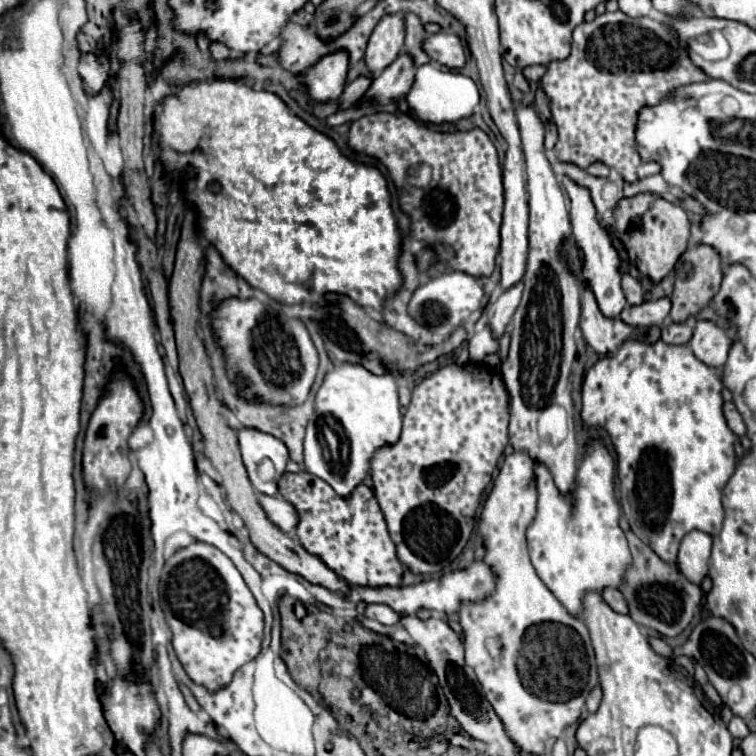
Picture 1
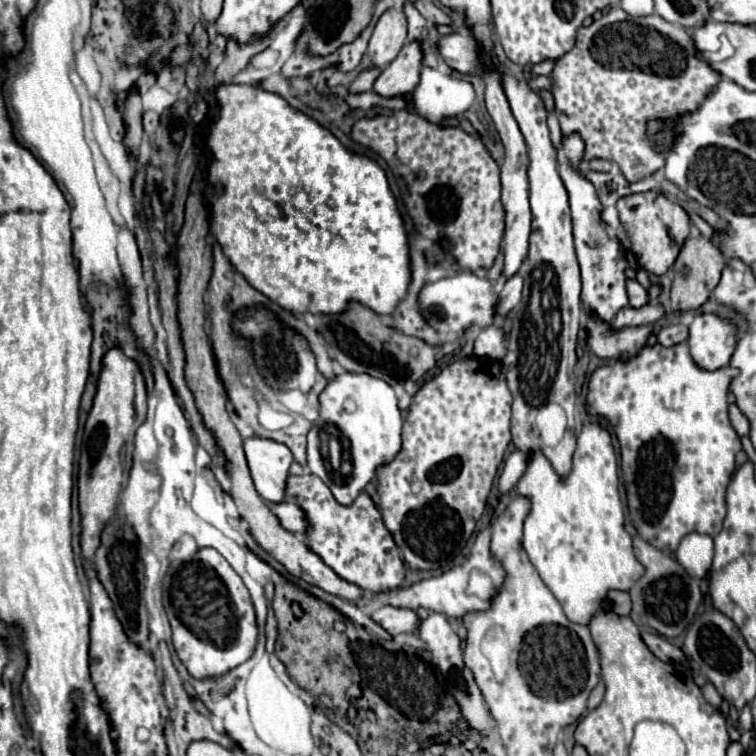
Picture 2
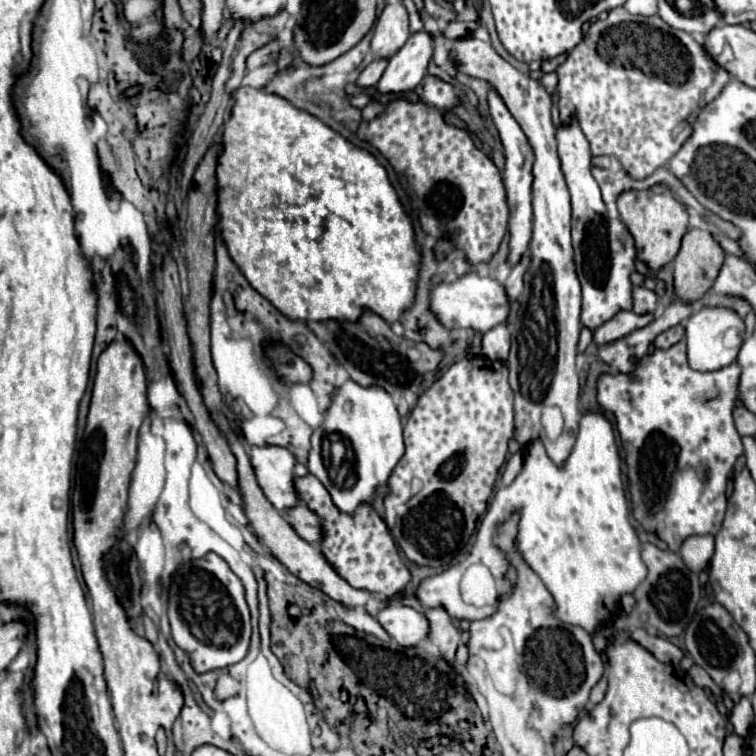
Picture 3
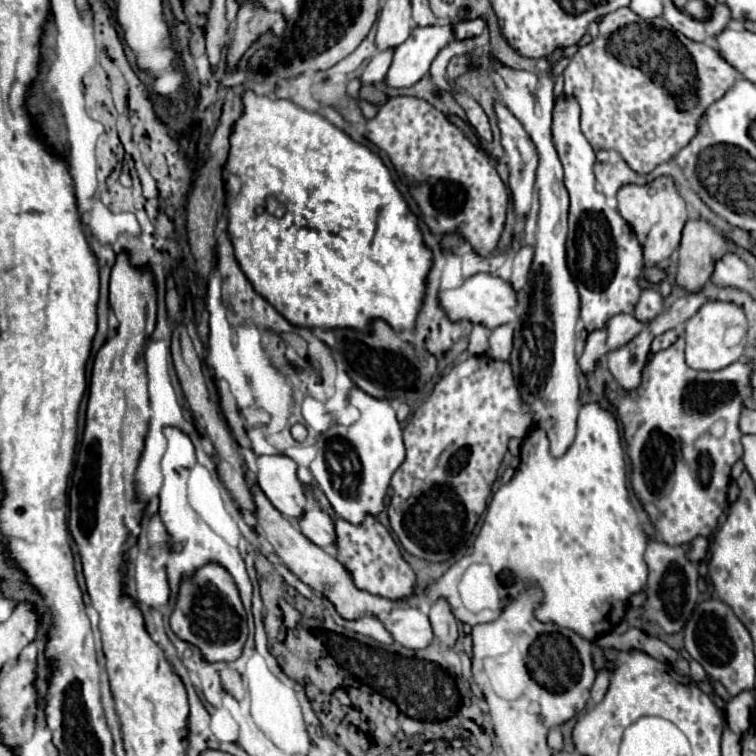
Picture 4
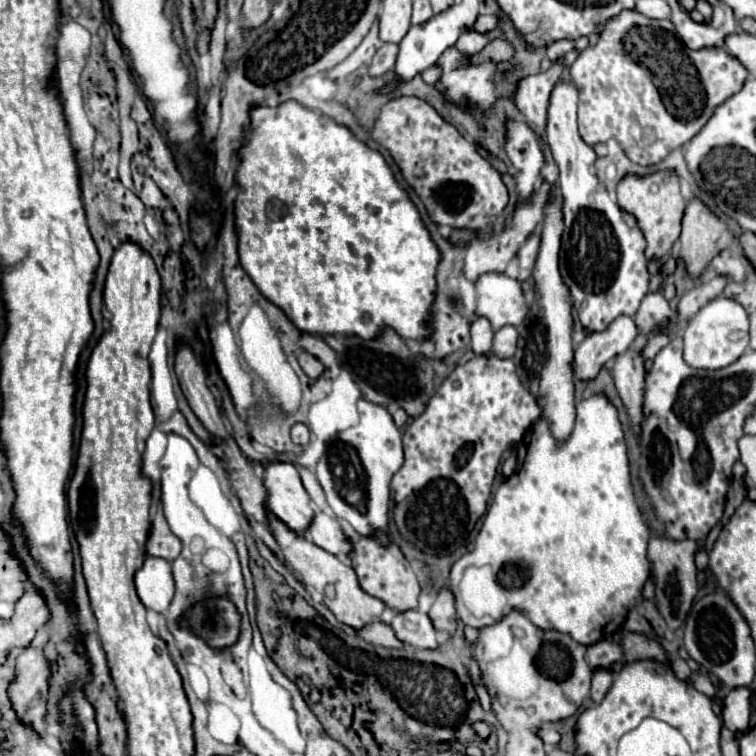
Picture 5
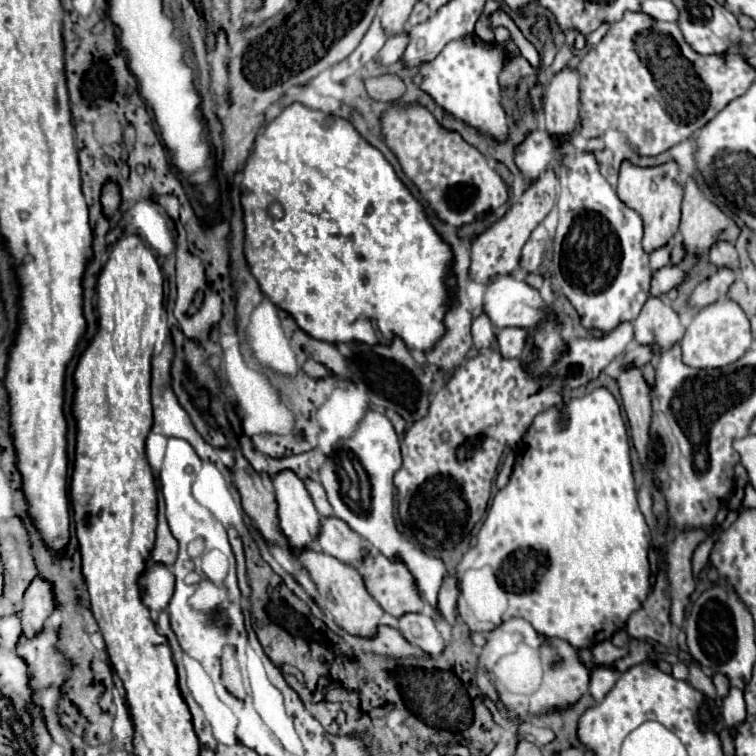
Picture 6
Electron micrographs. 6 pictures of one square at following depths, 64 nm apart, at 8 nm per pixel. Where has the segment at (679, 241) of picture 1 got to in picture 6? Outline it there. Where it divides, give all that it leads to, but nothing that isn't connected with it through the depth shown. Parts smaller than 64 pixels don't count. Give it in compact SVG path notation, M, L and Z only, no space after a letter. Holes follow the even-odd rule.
M624 162L620 168L620 180L618 180L618 198L628 204L628 208L636 210L644 222L644 250L650 254L670 242L670 238L676 234L680 224L680 204L682 204L682 182L680 182L680 170L676 162L666 162L654 168L638 168L630 162Z

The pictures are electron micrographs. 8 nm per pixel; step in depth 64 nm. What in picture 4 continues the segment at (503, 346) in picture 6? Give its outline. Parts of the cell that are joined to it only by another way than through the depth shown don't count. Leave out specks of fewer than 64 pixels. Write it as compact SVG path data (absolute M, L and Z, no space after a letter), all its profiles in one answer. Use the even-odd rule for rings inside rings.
M506 324L500 328L494 328L488 338L486 354L494 360L508 360L510 352L512 352L512 328Z

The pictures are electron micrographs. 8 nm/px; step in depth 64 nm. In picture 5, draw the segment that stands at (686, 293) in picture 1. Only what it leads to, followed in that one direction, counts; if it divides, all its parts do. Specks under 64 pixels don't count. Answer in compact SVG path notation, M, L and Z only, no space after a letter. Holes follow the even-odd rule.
M690 200L690 204L686 206L686 214L682 220L682 234L680 234L680 258L684 260L686 274L694 280L702 278L712 256L720 254L724 248L730 248L732 244L734 244L734 236L728 232L726 224L720 218L716 218L702 202Z

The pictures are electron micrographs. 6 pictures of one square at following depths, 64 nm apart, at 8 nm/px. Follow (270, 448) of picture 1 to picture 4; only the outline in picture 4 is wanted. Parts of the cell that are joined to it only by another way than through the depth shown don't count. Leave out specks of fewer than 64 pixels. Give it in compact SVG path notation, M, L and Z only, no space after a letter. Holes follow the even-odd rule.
M286 454L256 456L258 484L278 512L298 518L306 506L302 482L296 478L296 462Z

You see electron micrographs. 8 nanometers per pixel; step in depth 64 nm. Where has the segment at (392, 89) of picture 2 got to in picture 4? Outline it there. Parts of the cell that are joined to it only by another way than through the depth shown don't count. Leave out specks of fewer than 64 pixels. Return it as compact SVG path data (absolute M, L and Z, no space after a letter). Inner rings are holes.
M452 24L448 26L416 26L408 40L394 50L392 66L384 78L390 88L414 86L420 78L428 74L428 68L436 54L454 38Z

